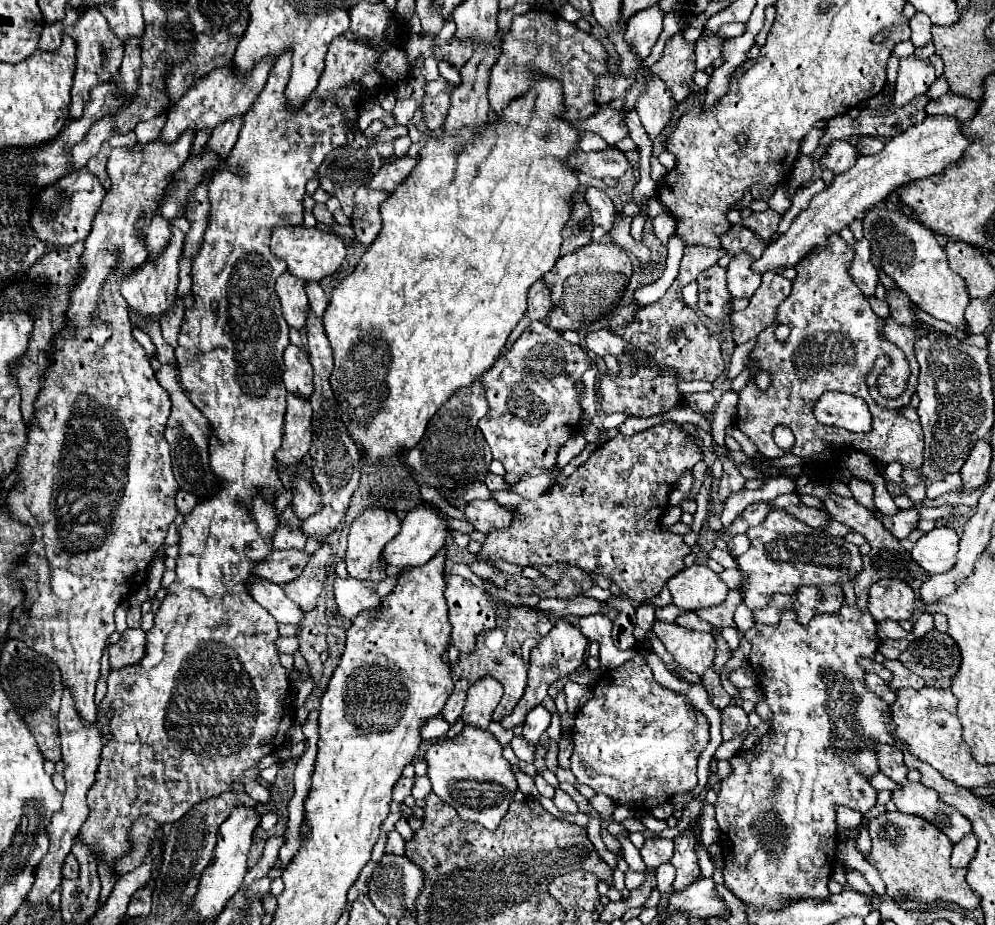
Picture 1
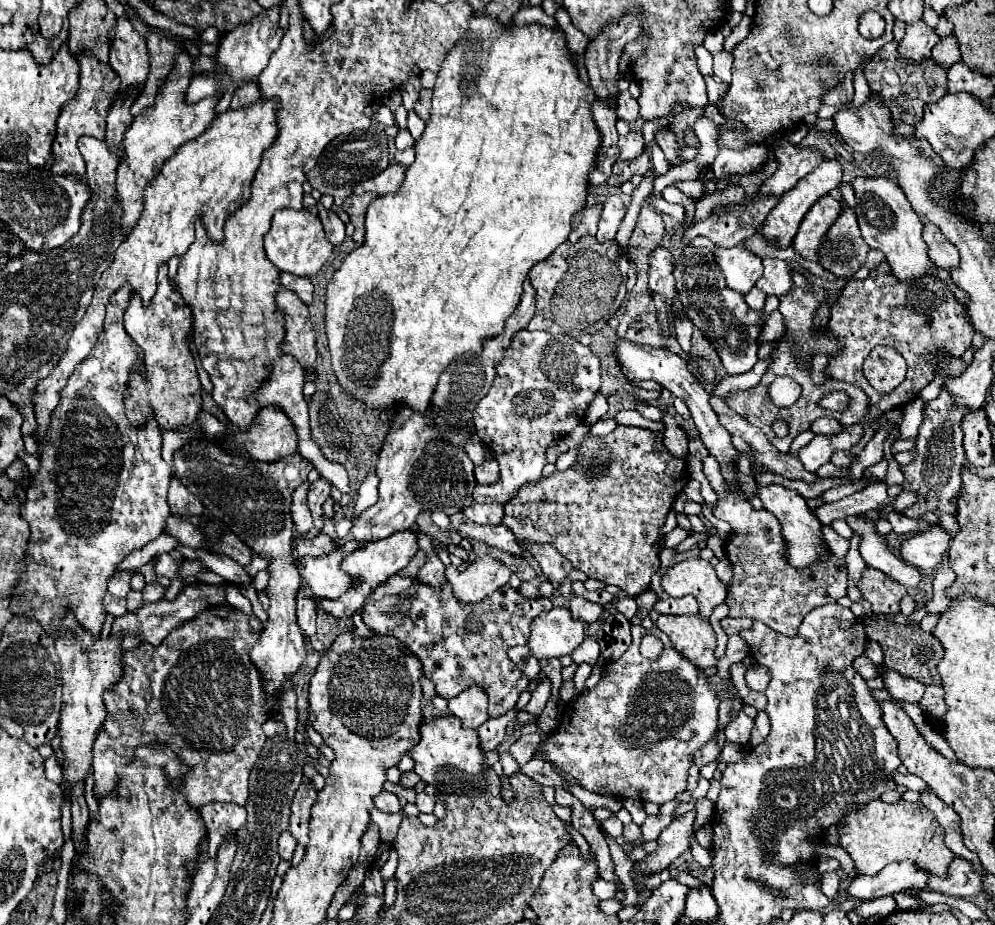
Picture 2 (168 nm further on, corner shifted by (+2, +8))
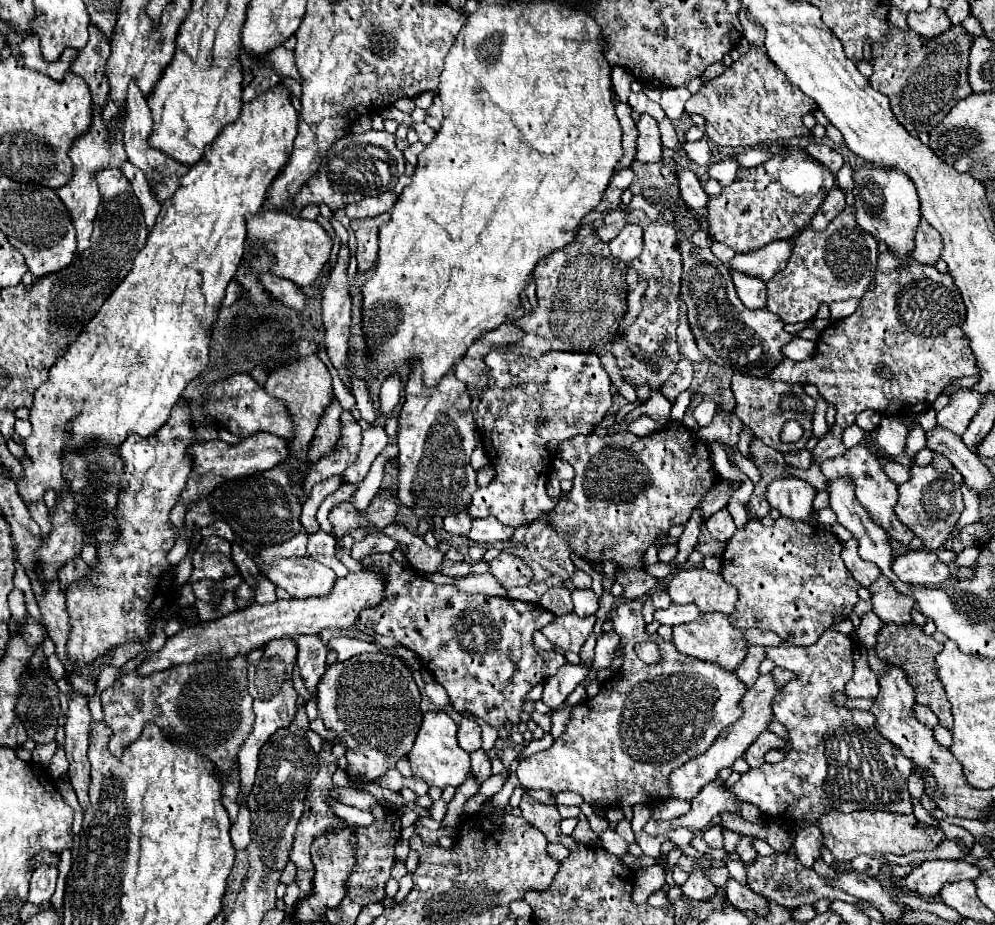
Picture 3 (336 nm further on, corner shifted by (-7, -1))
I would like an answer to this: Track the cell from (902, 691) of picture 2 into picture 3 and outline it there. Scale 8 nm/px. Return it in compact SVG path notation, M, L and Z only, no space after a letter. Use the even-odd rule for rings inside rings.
M915 704L913 710L915 710L915 716L917 716L917 720L919 720L921 724L925 724L925 726L929 726L929 728L935 728L935 726L937 726L937 716L935 716L927 706Z

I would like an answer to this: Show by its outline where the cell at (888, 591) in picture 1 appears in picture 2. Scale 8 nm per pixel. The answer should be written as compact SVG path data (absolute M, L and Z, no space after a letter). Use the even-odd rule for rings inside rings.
M866 567L862 571L862 577L858 581L858 589L862 597L872 605L872 611L884 613L884 615L896 615L900 613L900 599L906 595L904 585L884 577L878 569Z

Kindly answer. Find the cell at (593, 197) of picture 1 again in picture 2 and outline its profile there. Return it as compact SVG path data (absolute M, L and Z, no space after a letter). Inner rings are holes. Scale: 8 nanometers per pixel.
M608 195L608 197L606 197L606 203L604 203L602 217L600 217L600 225L598 225L596 239L598 239L598 241L614 241L616 231L618 231L618 227L620 227L620 223L622 223L624 215L626 215L626 207L624 207L624 203L620 201L620 197Z

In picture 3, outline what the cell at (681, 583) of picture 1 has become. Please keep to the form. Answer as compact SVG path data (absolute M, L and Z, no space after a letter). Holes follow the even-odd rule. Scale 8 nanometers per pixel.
M705 568L679 570L669 582L667 592L675 604L693 602L701 612L731 614L737 602L737 590L729 586L721 574Z

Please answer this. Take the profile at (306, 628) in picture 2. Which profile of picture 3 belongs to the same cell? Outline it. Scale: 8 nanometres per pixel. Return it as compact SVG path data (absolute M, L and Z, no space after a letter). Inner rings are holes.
M301 634L301 638L297 638L297 646L299 646L299 656L297 656L297 666L301 672L301 678L309 690L311 696L315 696L315 686L321 680L321 676L325 674L327 666L325 666L325 656L327 656L327 648L321 642L319 634Z

